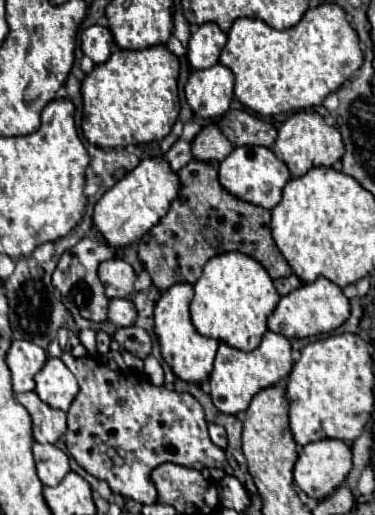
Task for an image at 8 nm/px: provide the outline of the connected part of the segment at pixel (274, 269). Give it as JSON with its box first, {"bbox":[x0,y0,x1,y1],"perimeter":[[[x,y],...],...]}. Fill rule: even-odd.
{"bbox":[138,159,292,291],"perimeter":[[[192,159],[178,175],[182,179],[180,195],[172,201],[168,215],[138,243],[138,257],[160,291],[184,281],[196,283],[208,259],[226,251],[240,251],[254,257],[266,267],[272,279],[292,273],[272,239],[270,211],[230,195],[218,183],[218,163]]]}

